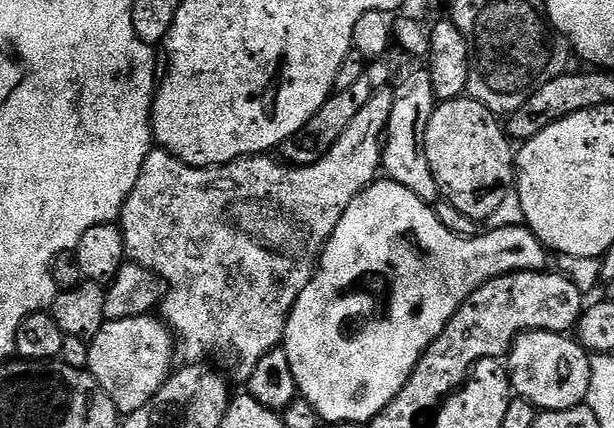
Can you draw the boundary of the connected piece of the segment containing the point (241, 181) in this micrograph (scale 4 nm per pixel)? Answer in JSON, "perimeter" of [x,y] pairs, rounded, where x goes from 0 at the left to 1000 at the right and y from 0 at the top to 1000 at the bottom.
{"perimeter":[[[640,208],[614,210],[606,224],[606,234],[599,234],[599,243],[593,243],[593,252],[586,252],[586,262],[580,262],[580,280],[573,280],[573,290],[567,290],[567,308],[560,308],[560,318],[554,318],[554,327],[547,327],[541,355],[534,355],[534,364],[528,364],[528,374],[507,388],[471,388],[445,367],[440,371],[440,364],[389,369],[388,376],[373,379],[368,388],[308,388],[290,369],[282,369],[270,350],[246,348],[244,360],[235,374],[235,393],[228,393],[221,439],[215,439],[208,467],[199,481],[195,535],[205,572],[207,605],[217,619],[241,626],[267,661],[267,694],[261,708],[261,734],[270,759],[287,783],[295,825],[298,818],[309,834],[305,839],[329,841],[334,839],[329,836],[334,827],[370,825],[370,841],[378,853],[388,855],[381,864],[383,879],[394,890],[394,897],[401,897],[406,895],[407,874],[417,860],[417,850],[423,850],[423,841],[430,841],[430,832],[436,832],[436,822],[454,815],[461,806],[466,785],[466,743],[472,734],[472,722],[482,710],[489,682],[495,682],[495,673],[502,673],[502,664],[511,650],[511,633],[523,605],[524,589],[537,568],[541,542],[547,542],[547,523],[554,523],[567,477],[573,477],[573,467],[580,467],[580,458],[593,451],[617,414],[625,315],[632,280],[638,271],[640,241]]]}

